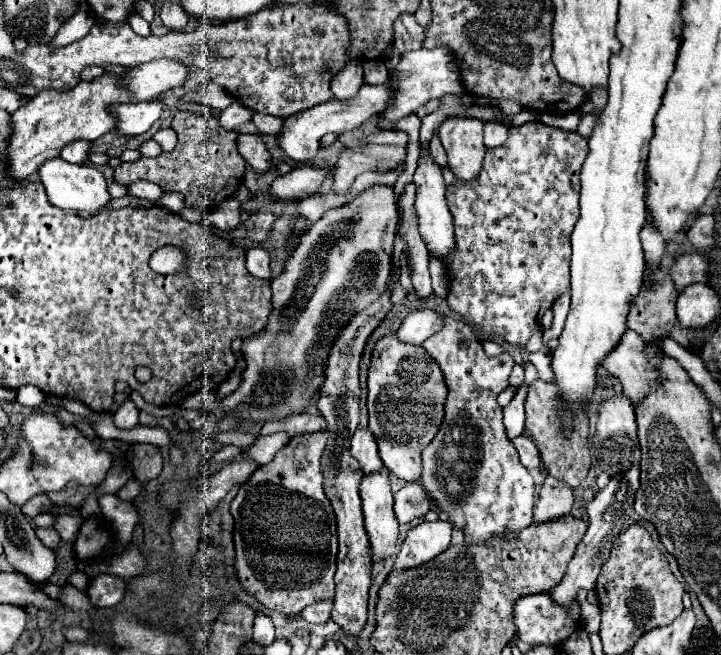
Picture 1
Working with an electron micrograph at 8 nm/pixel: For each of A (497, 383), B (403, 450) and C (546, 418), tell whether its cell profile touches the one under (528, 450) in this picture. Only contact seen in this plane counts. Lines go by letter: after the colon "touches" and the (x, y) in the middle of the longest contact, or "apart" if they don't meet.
A: touches (519, 458)
B: apart
C: touches (537, 449)

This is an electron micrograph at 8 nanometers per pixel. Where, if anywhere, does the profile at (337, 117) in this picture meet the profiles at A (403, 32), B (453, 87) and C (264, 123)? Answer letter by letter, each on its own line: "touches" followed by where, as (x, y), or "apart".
A: apart
B: touches (389, 104)
C: touches (283, 127)

